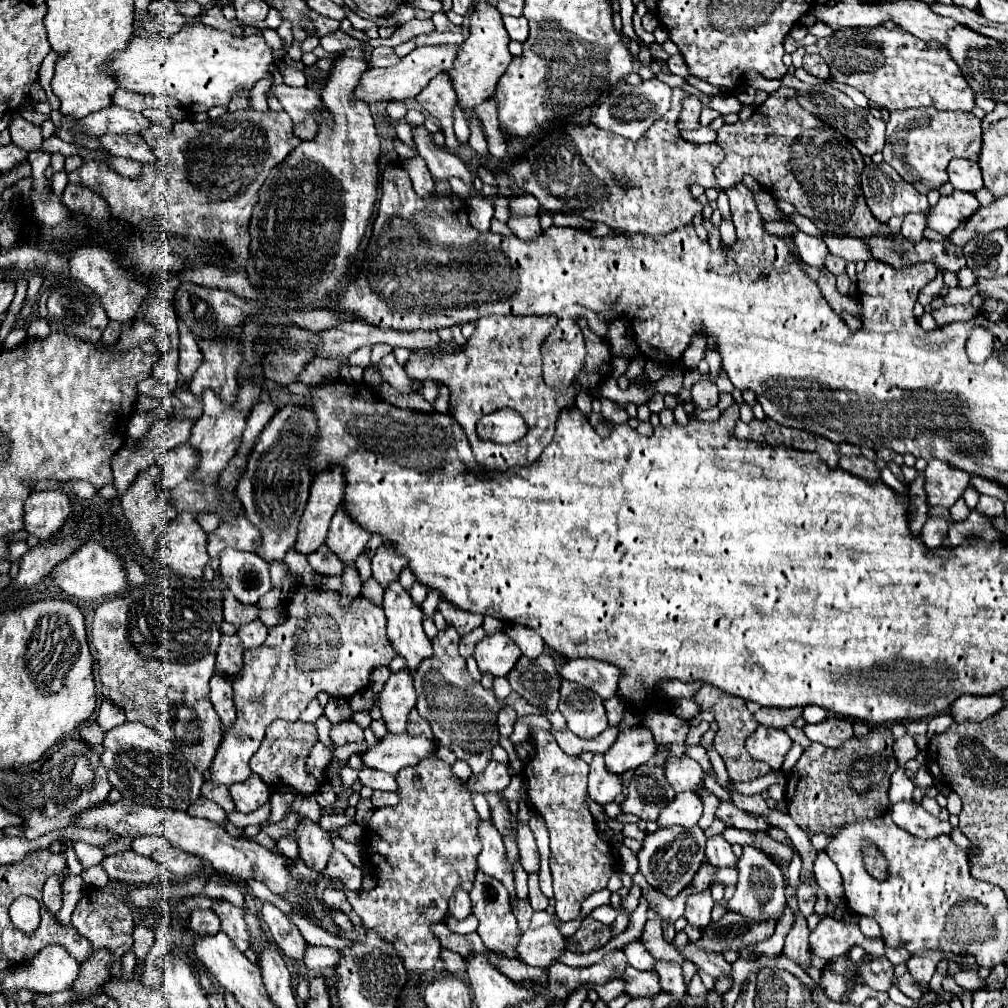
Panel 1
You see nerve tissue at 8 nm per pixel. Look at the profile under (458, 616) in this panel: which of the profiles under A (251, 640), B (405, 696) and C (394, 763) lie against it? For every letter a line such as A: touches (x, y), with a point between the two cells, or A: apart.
A: apart
B: apart
C: apart

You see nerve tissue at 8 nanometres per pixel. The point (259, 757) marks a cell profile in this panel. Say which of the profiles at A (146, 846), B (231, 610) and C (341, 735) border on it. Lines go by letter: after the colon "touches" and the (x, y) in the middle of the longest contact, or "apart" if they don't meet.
A: apart
B: apart
C: apart

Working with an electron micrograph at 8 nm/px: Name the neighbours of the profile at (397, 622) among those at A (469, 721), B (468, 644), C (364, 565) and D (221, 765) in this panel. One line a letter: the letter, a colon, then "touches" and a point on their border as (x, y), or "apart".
A: touches (425, 658)
B: apart
C: apart
D: touches (385, 630)

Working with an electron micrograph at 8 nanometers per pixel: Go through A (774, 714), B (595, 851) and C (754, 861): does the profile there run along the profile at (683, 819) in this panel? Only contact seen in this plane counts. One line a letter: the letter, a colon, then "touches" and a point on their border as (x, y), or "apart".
A: apart
B: apart
C: apart

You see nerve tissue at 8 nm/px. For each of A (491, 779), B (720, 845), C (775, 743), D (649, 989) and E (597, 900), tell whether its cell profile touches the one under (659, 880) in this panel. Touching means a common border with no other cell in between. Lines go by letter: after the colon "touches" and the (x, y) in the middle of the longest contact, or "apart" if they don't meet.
A: apart
B: touches (705, 848)
C: apart
D: apart
E: apart

